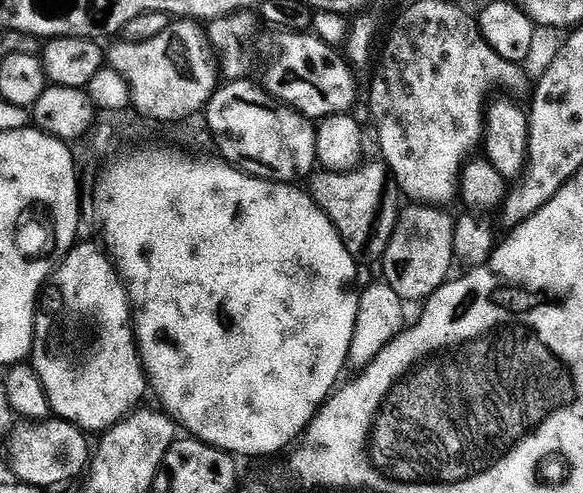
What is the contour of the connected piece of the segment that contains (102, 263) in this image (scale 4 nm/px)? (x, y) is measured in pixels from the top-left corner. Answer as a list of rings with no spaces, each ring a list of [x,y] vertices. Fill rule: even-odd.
[[[76,243],[75,247],[57,265],[55,271],[51,273],[51,279],[47,281],[41,293],[42,300],[37,308],[37,335],[33,349],[33,365],[43,384],[44,392],[50,404],[50,411],[58,419],[67,420],[69,423],[75,424],[79,429],[86,430],[91,434],[92,432],[95,432],[94,434],[102,433],[131,415],[144,403],[143,395],[148,395],[149,392],[147,375],[143,373],[143,364],[139,360],[139,348],[135,345],[133,309],[131,300],[127,297],[127,285],[124,284],[123,279],[116,272],[115,265],[111,262],[111,257],[107,255],[106,251],[98,243],[95,244]]]

